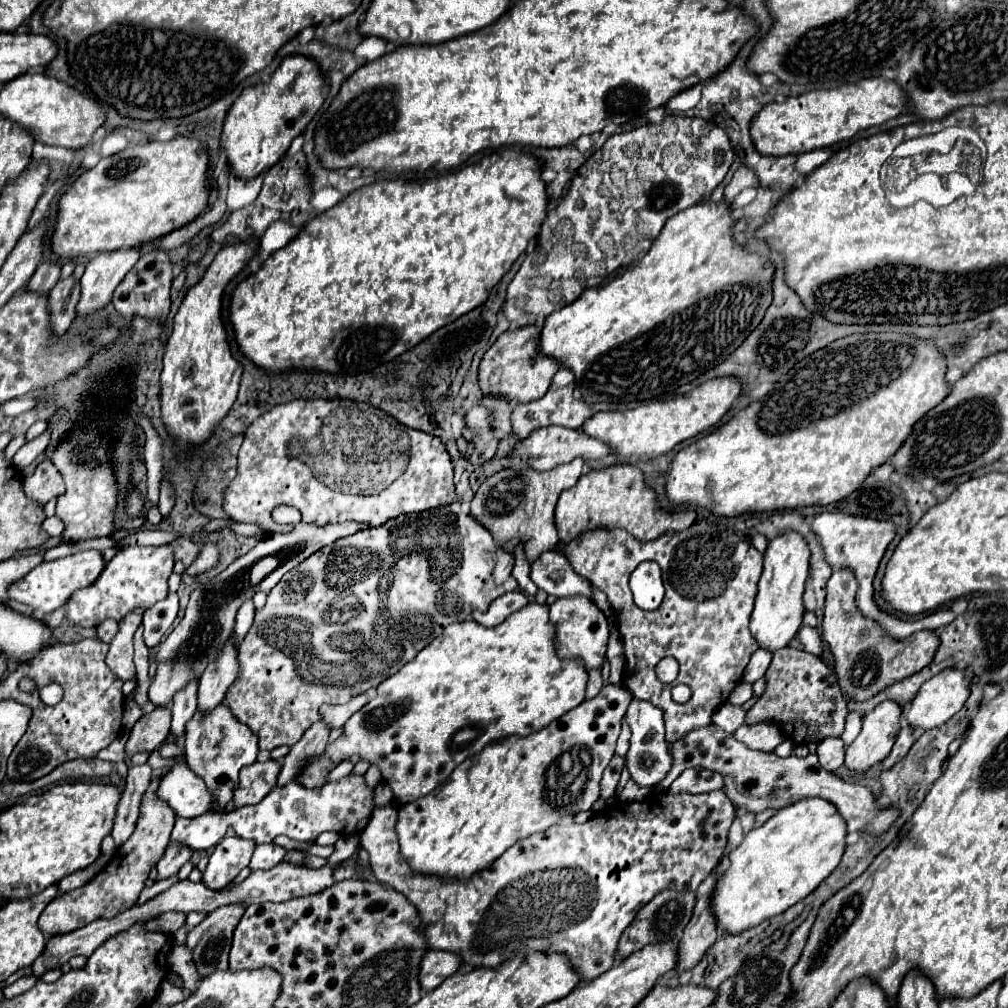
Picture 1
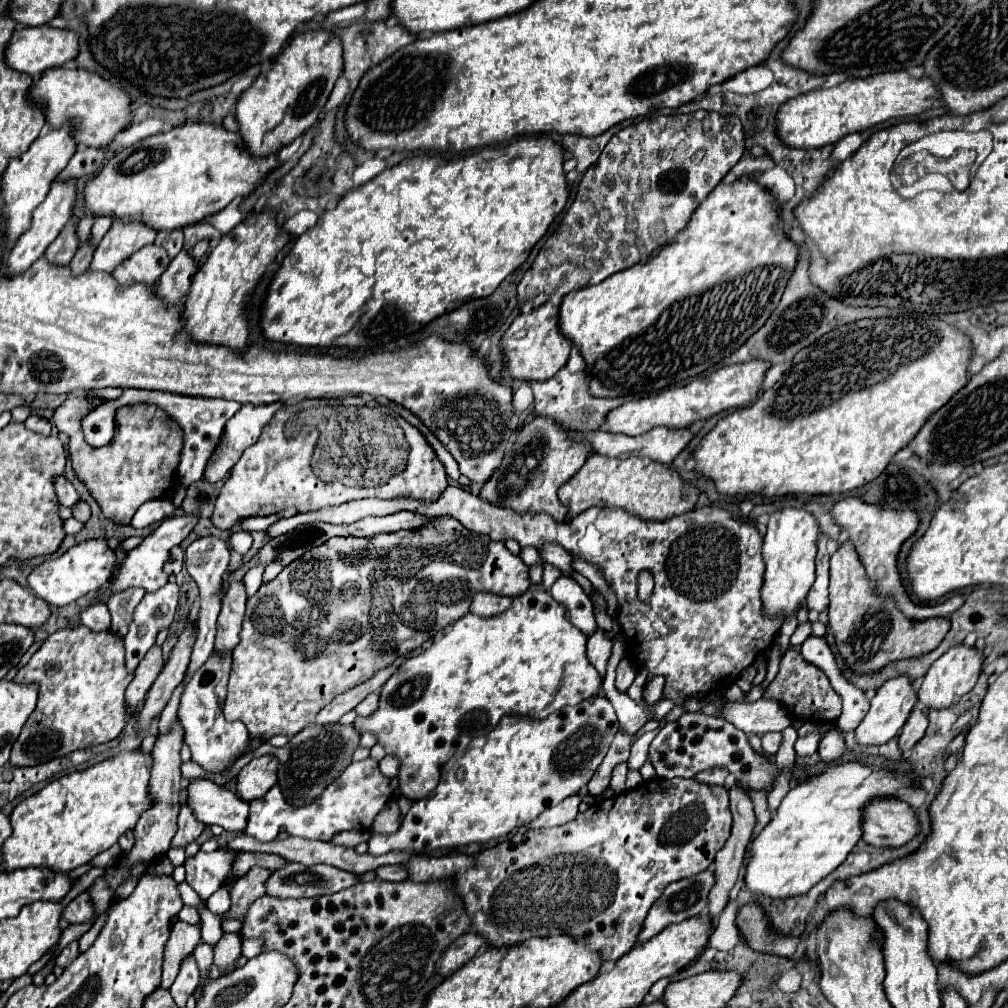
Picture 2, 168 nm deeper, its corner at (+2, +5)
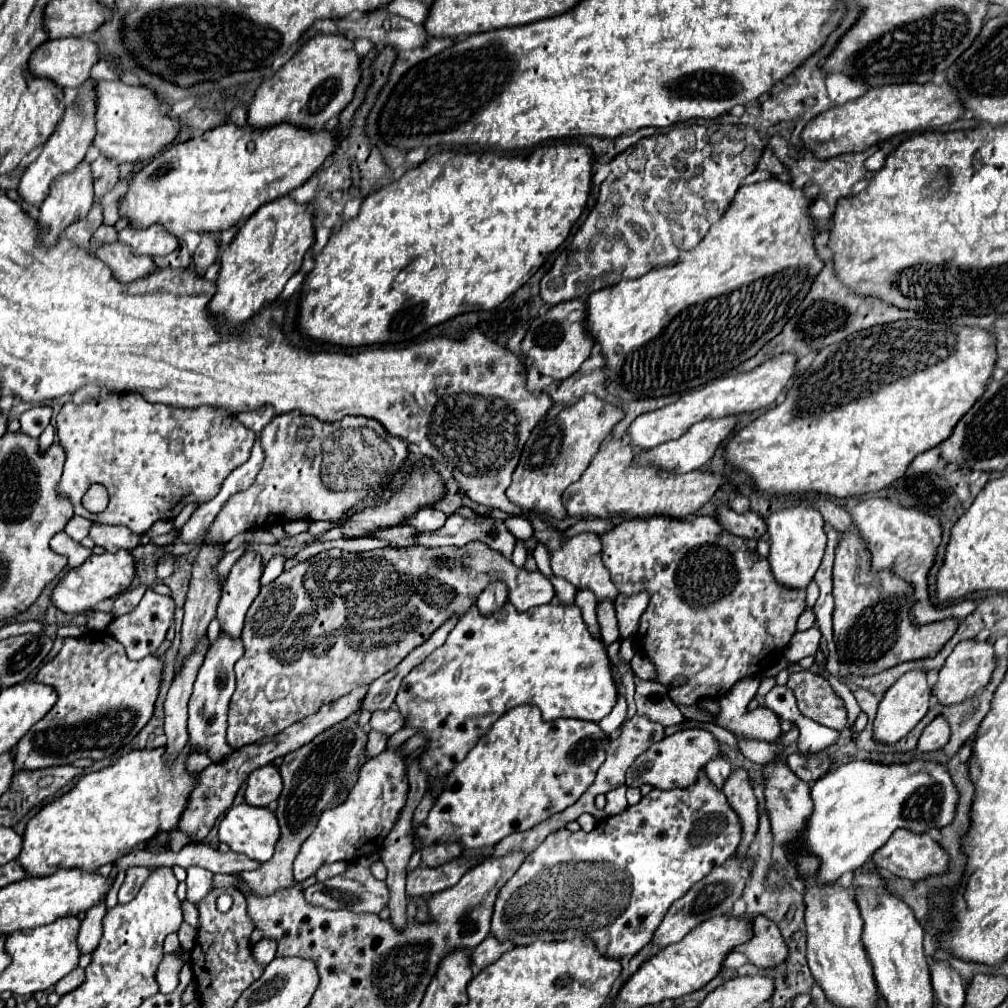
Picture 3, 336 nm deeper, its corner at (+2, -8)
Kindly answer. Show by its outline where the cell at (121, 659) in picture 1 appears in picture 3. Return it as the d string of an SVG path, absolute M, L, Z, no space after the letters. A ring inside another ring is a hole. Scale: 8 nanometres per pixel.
M137 587L137 589L131 589L131 591L125 591L121 593L115 603L113 603L113 609L109 611L113 617L121 617L121 615L127 615L133 607L139 605L141 597L145 593L145 587Z

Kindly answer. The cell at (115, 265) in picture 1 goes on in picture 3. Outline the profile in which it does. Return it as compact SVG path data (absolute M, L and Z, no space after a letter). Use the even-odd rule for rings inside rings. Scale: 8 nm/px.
M153 225L149 229L135 231L131 227L119 231L119 243L125 243L131 247L133 255L169 255L177 245L179 239L173 235L165 235L159 225Z

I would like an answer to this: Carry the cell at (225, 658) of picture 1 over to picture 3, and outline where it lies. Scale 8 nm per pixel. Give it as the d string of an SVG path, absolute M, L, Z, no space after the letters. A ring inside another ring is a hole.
M247 551L233 565L225 581L225 589L217 607L217 619L221 623L221 631L233 639L241 637L247 609L259 593L261 571L261 557L253 551Z

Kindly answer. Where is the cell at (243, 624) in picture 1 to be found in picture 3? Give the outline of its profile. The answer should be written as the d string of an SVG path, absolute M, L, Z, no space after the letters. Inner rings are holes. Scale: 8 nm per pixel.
M275 555L275 557L267 563L267 567L263 569L263 575L261 575L261 587L269 585L279 573L283 573L283 563L285 563L285 557L281 557L281 555Z

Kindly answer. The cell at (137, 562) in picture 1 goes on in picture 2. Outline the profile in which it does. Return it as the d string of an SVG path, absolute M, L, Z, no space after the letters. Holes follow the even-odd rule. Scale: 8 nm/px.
M193 512L193 514L183 514L183 516L171 516L171 518L165 518L161 522L161 526L151 534L147 536L141 546L137 546L135 550L127 552L125 560L123 560L123 566L119 570L119 576L113 580L113 584L105 590L105 594L101 596L101 602L107 600L107 596L115 594L115 592L123 592L127 588L145 588L147 592L155 592L159 590L161 586L167 584L167 574L163 572L163 564L167 562L169 558L169 550L177 544L181 544L189 534L191 530L195 528L199 520L199 512Z

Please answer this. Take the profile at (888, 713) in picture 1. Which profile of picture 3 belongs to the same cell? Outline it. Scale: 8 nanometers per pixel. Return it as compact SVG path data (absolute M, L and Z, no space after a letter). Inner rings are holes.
M913 669L905 673L893 687L887 689L883 695L875 721L873 721L873 739L877 743L885 745L895 745L899 739L903 739L927 713L929 709L929 699L931 699L931 687L927 685L927 675L921 669Z

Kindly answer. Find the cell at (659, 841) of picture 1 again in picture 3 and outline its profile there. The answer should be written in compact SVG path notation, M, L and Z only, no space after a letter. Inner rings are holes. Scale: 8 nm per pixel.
M701 773L699 781L687 789L671 789L671 791L659 791L653 789L649 795L645 795L637 805L627 807L623 813L601 819L593 831L585 833L585 831L569 831L569 829L561 829L557 833L551 833L535 851L531 851L525 861L521 863L521 867L515 871L515 875L501 887L501 891L497 893L495 899L495 909L493 909L493 917L491 917L491 933L499 939L499 941L513 941L513 945L517 947L525 947L531 945L535 941L565 941L565 939L591 939L597 947L597 951L605 957L611 959L625 959L625 957L635 957L653 937L653 931L657 929L657 925L661 923L661 917L667 913L669 905L673 901L677 901L679 897L683 897L697 881L701 881L705 875L711 873L713 867L719 867L725 863L725 859L729 859L737 845L741 841L741 823L737 821L737 815L733 813L733 809L729 809L729 803L725 801L725 795L721 789L717 789L715 785L709 783L709 779L705 777L705 773Z

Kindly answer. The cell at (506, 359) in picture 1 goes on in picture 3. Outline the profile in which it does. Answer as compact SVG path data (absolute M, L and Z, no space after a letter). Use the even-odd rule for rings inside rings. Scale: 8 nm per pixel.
M585 299L565 301L551 307L543 317L537 317L531 323L525 339L521 341L521 351L533 361L533 367L537 367L541 375L553 377L555 381L571 377L589 357L591 347L593 339L585 333Z

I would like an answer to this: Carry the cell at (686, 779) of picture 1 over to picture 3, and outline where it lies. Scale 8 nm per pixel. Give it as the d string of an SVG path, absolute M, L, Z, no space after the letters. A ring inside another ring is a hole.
M727 757L713 759L713 761L709 761L709 765L705 765L705 773L707 773L709 781L711 781L717 789L723 789L725 781L727 781L729 775L731 775L731 763L729 763Z

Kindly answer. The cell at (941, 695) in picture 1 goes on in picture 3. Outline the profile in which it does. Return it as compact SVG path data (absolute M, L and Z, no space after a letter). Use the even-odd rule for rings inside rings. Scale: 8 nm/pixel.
M961 641L953 653L947 657L945 665L939 671L939 681L933 687L933 697L941 705L957 705L963 703L965 699L971 699L977 691L981 691L995 669L995 657L993 657L993 645L989 641L975 643L975 641Z

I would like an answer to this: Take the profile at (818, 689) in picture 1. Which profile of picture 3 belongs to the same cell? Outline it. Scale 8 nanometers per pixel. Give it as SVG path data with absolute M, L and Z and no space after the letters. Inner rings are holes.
M797 671L789 675L787 687L793 691L797 707L805 717L831 729L847 727L845 705L833 693L825 677L811 671Z

